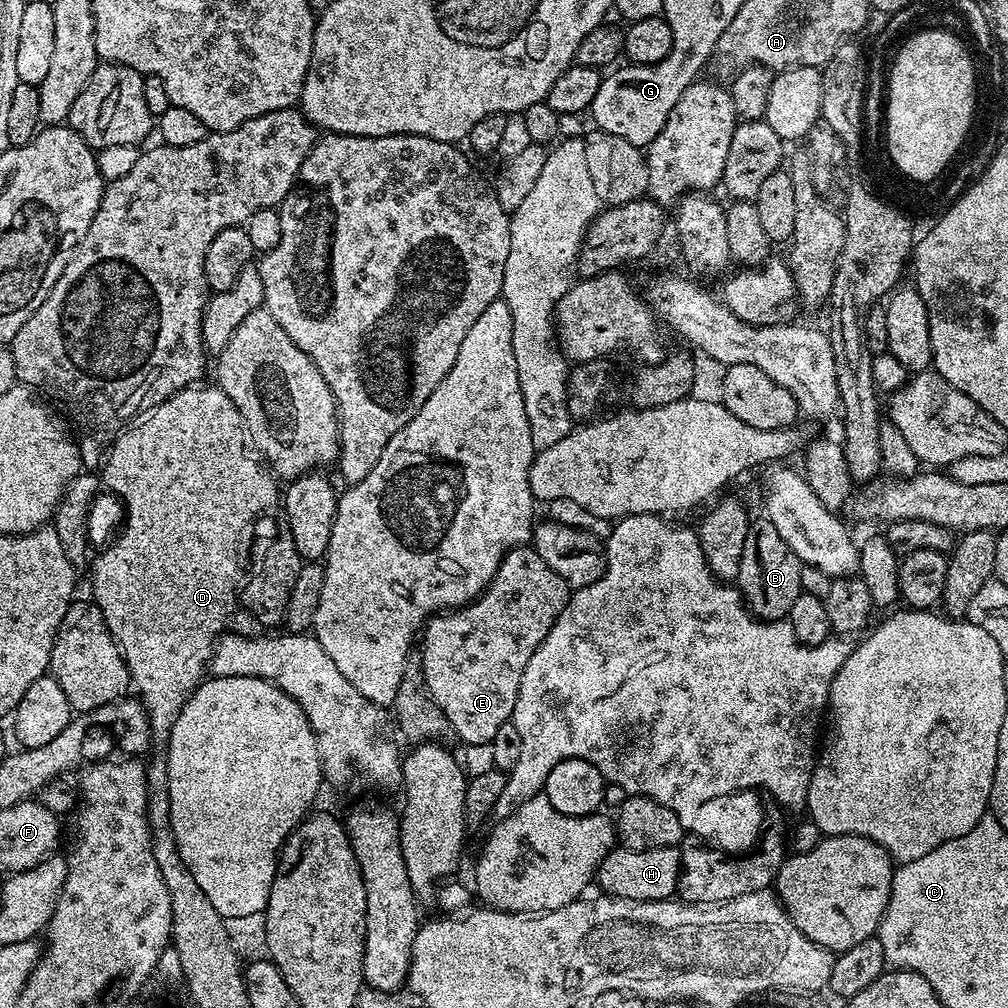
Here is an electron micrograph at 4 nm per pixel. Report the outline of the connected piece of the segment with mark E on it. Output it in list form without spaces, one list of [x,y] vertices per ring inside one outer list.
[[[535,547],[511,548],[478,599],[447,614],[437,614],[424,625],[422,666],[426,686],[442,714],[446,714],[457,737],[461,736],[468,744],[488,746],[502,725],[511,721],[526,662],[534,658],[534,650],[538,650],[546,634],[550,634],[550,626],[554,626],[558,614],[562,614],[562,610],[568,605],[569,595],[568,583],[558,574],[554,574],[550,566],[546,566],[544,559],[536,553]]]

